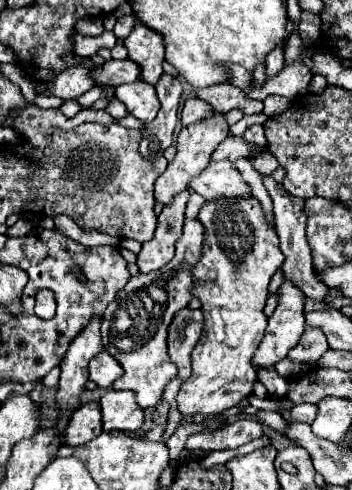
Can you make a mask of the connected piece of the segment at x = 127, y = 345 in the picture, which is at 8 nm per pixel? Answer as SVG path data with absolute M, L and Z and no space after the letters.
M198 219L184 221L182 237L176 241L174 259L152 273L134 275L116 299L106 307L102 317L102 343L104 349L122 365L124 375L112 383L116 391L134 391L136 403L142 409L154 409L164 395L164 387L176 375L176 365L168 357L168 325L174 315L184 309L192 295L192 277L188 271L200 259L200 243L204 241L204 227Z

